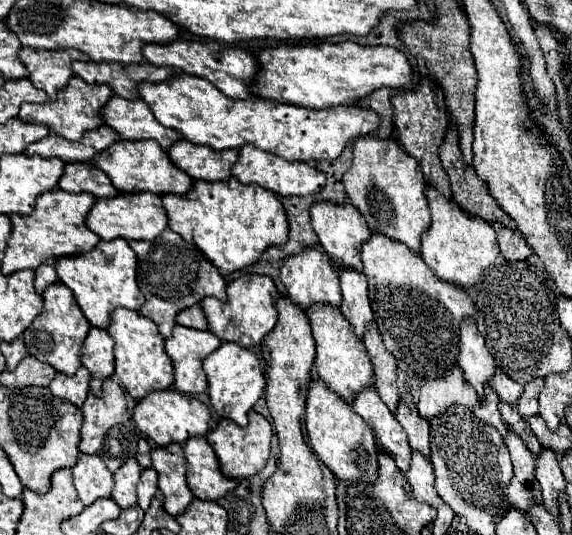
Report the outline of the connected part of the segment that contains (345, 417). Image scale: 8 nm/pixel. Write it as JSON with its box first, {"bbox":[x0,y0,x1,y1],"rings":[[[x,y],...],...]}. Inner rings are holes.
{"bbox":[305,379,377,483],"rings":[[[311,379],[307,385],[305,427],[311,447],[337,479],[345,483],[377,479],[377,445],[371,427],[321,379]]]}

